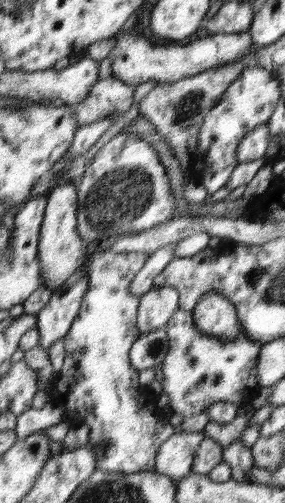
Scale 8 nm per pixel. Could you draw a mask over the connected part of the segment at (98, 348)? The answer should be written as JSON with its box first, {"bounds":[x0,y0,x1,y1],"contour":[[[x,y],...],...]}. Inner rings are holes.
{"bounds":[53,251,174,474],"contour":[[[104,251],[92,255],[92,258],[89,260],[90,262],[86,262],[88,263],[88,265],[85,265],[88,274],[88,291],[84,294],[84,298],[82,299],[82,305],[80,306],[78,317],[76,318],[76,320],[74,320],[70,331],[63,336],[66,355],[63,362],[63,367],[60,371],[57,372],[58,376],[56,377],[56,379],[59,381],[58,391],[60,391],[62,393],[62,396],[64,396],[64,402],[59,402],[57,400],[54,400],[53,402],[56,405],[62,404],[64,417],[70,418],[66,419],[70,427],[74,427],[77,424],[83,423],[86,424],[88,428],[90,428],[88,445],[90,445],[95,452],[95,457],[98,461],[98,470],[100,471],[120,471],[128,474],[140,472],[142,470],[155,472],[158,449],[165,440],[168,440],[168,438],[170,438],[170,436],[174,434],[174,427],[172,427],[170,423],[163,423],[162,419],[160,419],[158,427],[156,428],[156,416],[152,416],[152,414],[148,414],[148,412],[140,412],[141,404],[139,398],[141,396],[140,391],[142,387],[139,383],[139,370],[135,369],[131,365],[131,348],[132,346],[134,346],[135,340],[138,339],[139,335],[141,334],[139,332],[138,326],[138,309],[140,297],[132,295],[131,284],[134,282],[139,272],[143,269],[144,264],[147,263],[147,260],[150,258],[150,256],[151,254],[144,252],[130,252],[118,254],[112,251]],[[72,410],[76,410],[76,412],[78,412],[78,419],[73,419],[73,415],[69,413]]]}

